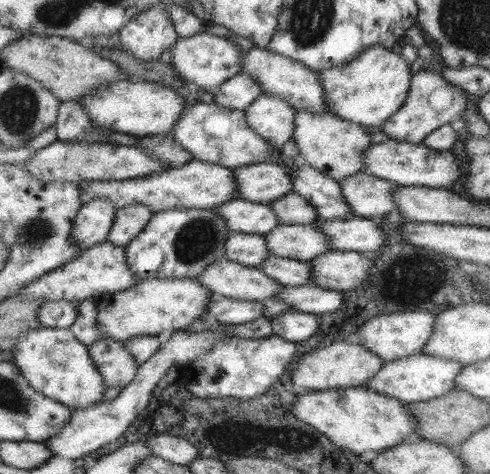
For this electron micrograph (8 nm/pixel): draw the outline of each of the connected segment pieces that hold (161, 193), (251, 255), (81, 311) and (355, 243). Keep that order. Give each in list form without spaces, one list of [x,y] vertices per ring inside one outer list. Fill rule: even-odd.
[[[191,158],[182,167],[167,168],[144,178],[126,178],[114,181],[82,180],[80,185],[80,204],[86,205],[100,197],[112,201],[121,209],[134,203],[144,203],[154,212],[176,209],[212,209],[224,202],[236,199],[236,177],[230,167],[204,162]]]
[[[231,231],[226,238],[224,256],[231,262],[238,262],[250,268],[260,268],[263,266],[264,260],[272,255],[272,251],[266,245],[264,235]]]
[[[93,298],[76,301],[78,316],[76,322],[70,326],[70,331],[82,344],[94,344],[103,338],[102,331],[98,329],[98,311]]]
[[[353,217],[330,222],[317,219],[313,224],[330,237],[330,250],[362,253],[380,250],[386,244],[386,234],[380,222],[373,219]]]

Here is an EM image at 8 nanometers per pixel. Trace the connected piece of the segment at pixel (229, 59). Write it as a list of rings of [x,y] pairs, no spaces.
[[[202,32],[191,37],[177,37],[172,46],[172,54],[168,54],[167,59],[176,69],[178,77],[198,85],[200,89],[212,92],[225,80],[242,73],[244,56],[243,50],[238,48],[236,42],[213,33]]]

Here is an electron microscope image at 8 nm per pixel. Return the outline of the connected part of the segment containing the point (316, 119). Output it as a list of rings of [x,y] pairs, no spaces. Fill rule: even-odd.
[[[296,109],[295,130],[290,139],[298,145],[299,159],[338,182],[364,170],[366,150],[372,144],[370,133],[358,124],[342,120],[332,112],[312,114],[300,109]]]

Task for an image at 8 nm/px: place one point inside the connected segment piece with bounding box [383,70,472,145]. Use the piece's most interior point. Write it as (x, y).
(433, 102)

